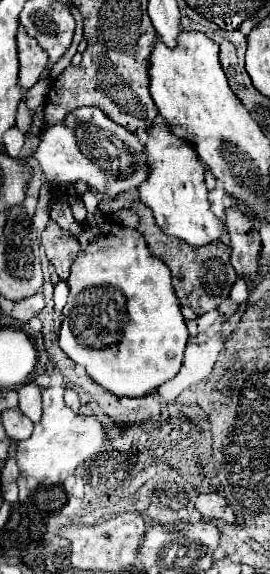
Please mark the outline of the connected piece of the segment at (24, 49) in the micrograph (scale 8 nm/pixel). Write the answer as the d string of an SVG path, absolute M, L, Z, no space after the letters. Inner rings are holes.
M18 24L16 44L18 44L18 60L20 60L20 86L22 90L30 90L46 70L48 54L44 54L40 44L34 38L30 38L20 24Z

